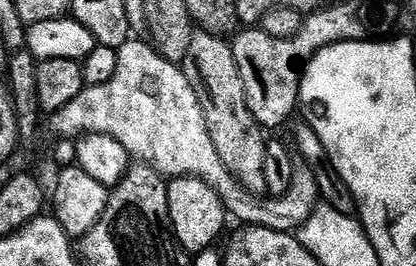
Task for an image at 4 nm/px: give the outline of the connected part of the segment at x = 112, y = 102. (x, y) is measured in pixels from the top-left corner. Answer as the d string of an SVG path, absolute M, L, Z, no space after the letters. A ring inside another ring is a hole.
M128 40L120 46L117 53L119 63L113 80L109 80L100 86L87 86L63 110L50 115L51 126L59 136L82 136L84 134L104 134L113 136L126 148L132 159L140 160L154 166L160 174L170 176L172 179L183 175L192 175L208 180L218 190L223 198L230 217L239 222L248 222L251 228L257 228L261 222L283 222L283 214L271 214L269 204L263 210L259 210L260 199L252 191L244 188L238 182L227 167L224 166L221 156L217 156L217 148L213 148L213 140L209 136L209 128L205 124L205 116L201 112L201 104L197 100L197 92L189 84L189 80L183 75L182 69L176 63L161 57L154 46L146 41L135 42Z

